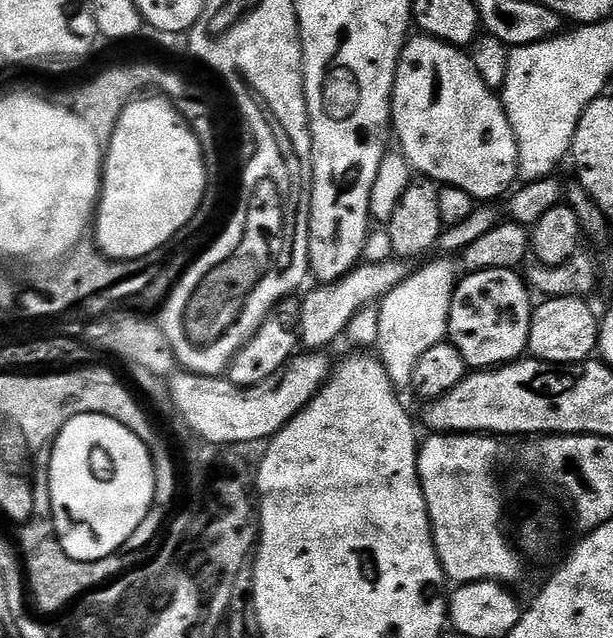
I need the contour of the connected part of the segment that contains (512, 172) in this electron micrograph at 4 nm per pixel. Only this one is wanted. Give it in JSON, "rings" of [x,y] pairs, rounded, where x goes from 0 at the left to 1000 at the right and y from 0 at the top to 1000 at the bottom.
{"rings":[[[672,56],[667,58],[666,66],[659,71],[659,80],[646,108],[643,144],[639,146],[639,202],[644,221],[653,221],[653,229],[649,229],[651,240],[664,248],[666,259],[672,262],[674,268],[693,281],[713,288],[723,288],[724,292],[754,295],[754,301],[760,301],[773,313],[816,313],[809,312],[816,309],[821,312],[843,290],[848,271],[845,226],[838,219],[838,207],[832,201],[832,188],[822,174],[821,160],[816,158],[806,143],[786,125],[786,119],[780,119],[768,89],[752,74],[736,72],[732,66],[723,66],[719,60]]]}

